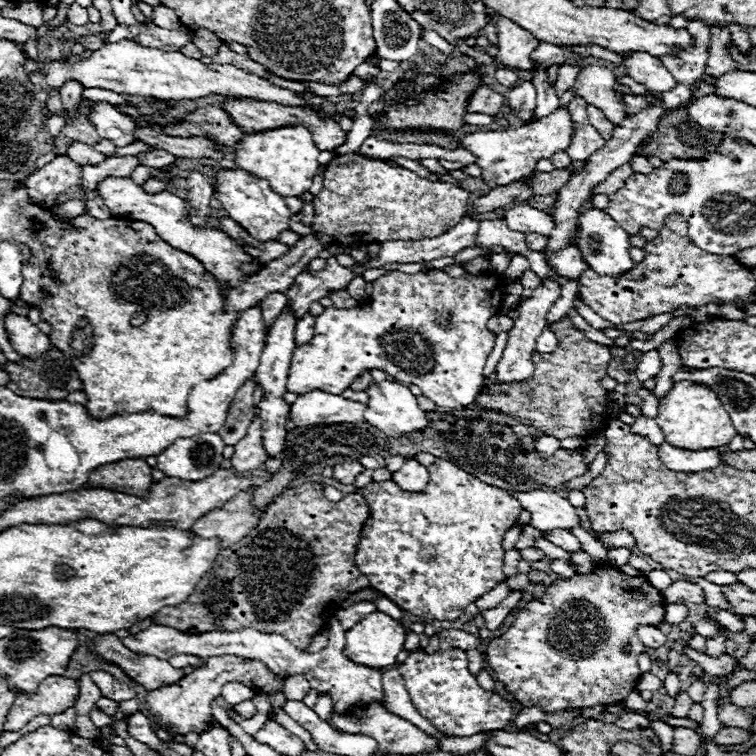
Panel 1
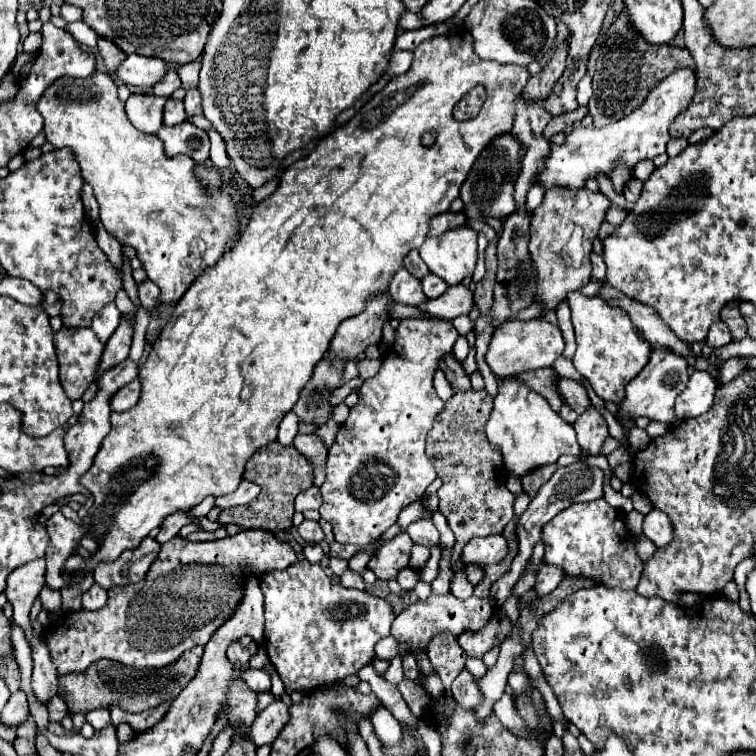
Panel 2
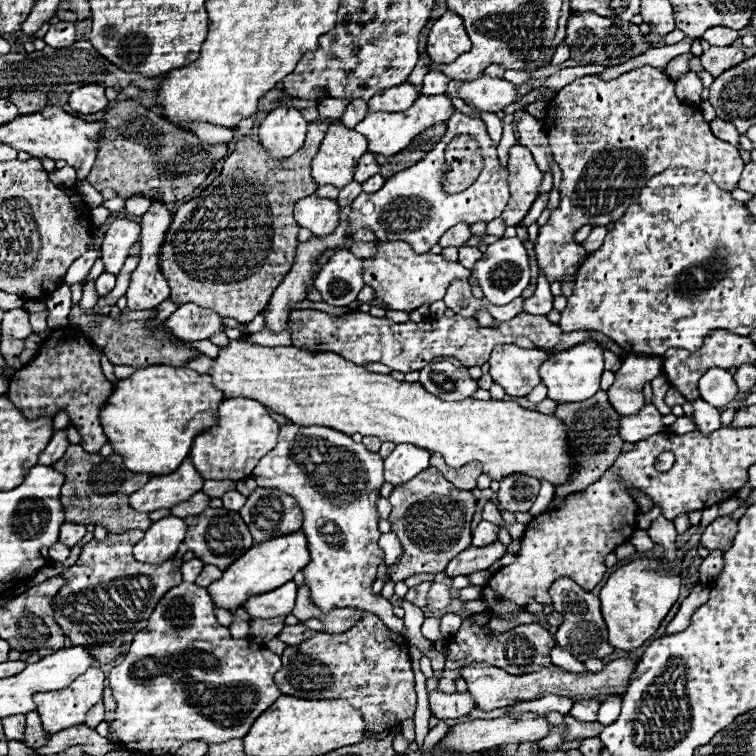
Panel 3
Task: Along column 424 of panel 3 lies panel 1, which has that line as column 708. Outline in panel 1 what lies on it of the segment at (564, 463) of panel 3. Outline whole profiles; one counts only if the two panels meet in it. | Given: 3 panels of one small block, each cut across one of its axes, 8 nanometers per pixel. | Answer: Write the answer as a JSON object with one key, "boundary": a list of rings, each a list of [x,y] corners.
{"boundary":[[[690,382],[674,384],[674,388],[660,400],[658,416],[654,420],[660,426],[664,440],[674,448],[684,448],[684,450],[724,448],[736,434],[736,428],[732,426],[732,420],[728,412],[722,408],[718,396],[712,390]]]}

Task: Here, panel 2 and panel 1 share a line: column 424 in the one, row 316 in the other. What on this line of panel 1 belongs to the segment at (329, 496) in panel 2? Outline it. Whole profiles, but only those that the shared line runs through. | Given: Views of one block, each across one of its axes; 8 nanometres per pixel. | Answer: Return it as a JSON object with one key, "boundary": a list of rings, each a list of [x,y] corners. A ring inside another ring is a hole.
{"boundary":[[[426,270],[420,274],[402,274],[402,272],[388,272],[374,282],[374,292],[368,304],[340,310],[340,308],[326,308],[314,324],[314,338],[308,344],[302,344],[294,350],[292,364],[288,370],[286,392],[306,394],[312,390],[324,390],[330,394],[340,394],[350,382],[366,370],[382,370],[390,374],[396,382],[402,384],[416,384],[426,398],[430,398],[436,406],[442,408],[464,408],[468,406],[478,394],[480,384],[484,380],[484,366],[486,358],[494,348],[494,334],[488,332],[486,322],[490,316],[500,312],[500,304],[504,298],[506,280],[498,274],[464,274],[460,278],[450,278],[442,270]],[[452,314],[450,328],[438,326],[436,320],[444,322],[444,316]]]}

